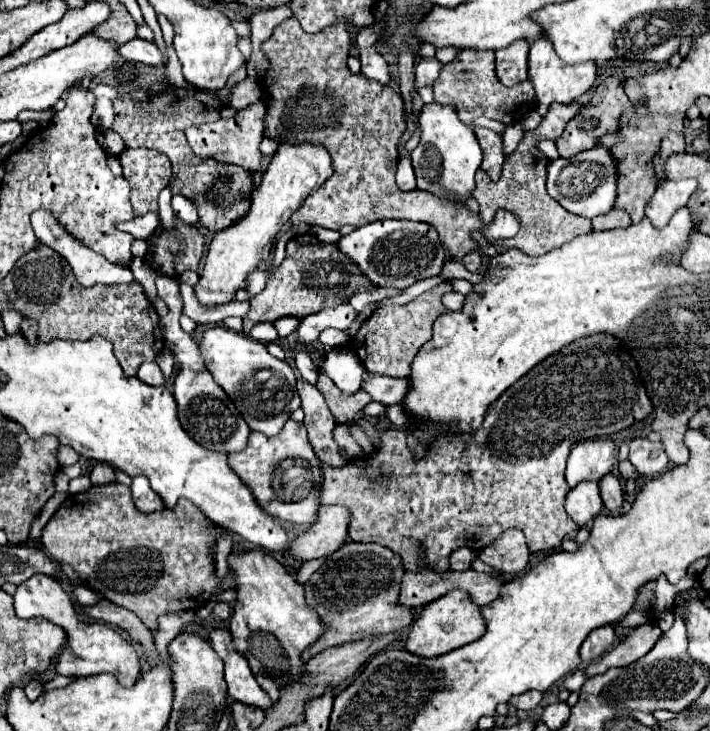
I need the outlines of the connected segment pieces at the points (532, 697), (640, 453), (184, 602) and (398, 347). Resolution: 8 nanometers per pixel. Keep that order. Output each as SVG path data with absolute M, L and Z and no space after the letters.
M530 691L530 693L522 693L522 695L514 695L510 699L510 703L516 707L516 709L522 709L522 711L530 711L534 709L542 699L542 693L540 691Z
M640 437L630 441L630 463L644 477L658 477L668 471L668 457L662 443L652 443Z
M108 483L68 495L40 541L52 559L70 565L90 589L136 613L150 631L156 631L160 615L196 611L216 593L236 589L232 571L224 579L216 575L212 549L222 537L230 537L232 553L248 551L236 535L224 533L186 499L179 499L173 509L144 515L134 507L130 487Z
M444 281L430 291L422 293L414 301L406 305L382 305L378 307L372 317L362 323L358 329L358 337L354 341L356 345L356 355L364 363L364 367L370 373L376 375L388 375L388 377L408 377L410 375L410 365L420 347L430 341L432 337L432 323L446 313L446 307L442 303L442 295L450 293L452 285L450 281Z

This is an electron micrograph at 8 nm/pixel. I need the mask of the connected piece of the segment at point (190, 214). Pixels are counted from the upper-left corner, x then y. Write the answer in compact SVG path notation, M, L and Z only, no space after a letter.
M174 195L174 197L172 197L172 209L174 209L176 217L178 217L182 223L196 225L198 213L196 213L196 207L194 207L192 201L188 201L188 199L182 197L182 195Z

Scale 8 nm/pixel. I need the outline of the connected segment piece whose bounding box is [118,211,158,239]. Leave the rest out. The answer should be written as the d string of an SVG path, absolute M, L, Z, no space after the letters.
M150 211L146 215L142 215L142 217L136 217L136 219L128 221L128 223L122 223L118 227L122 231L132 233L136 239L148 239L156 231L156 227L158 227L158 213Z

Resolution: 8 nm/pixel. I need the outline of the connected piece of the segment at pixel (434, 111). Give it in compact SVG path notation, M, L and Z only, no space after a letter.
M428 103L422 107L420 119L420 143L412 151L412 167L416 173L418 189L430 191L438 197L452 197L458 201L464 201L472 195L474 175L482 163L482 149L478 145L478 139L472 131L472 127L466 127L452 105L440 105L440 103Z

